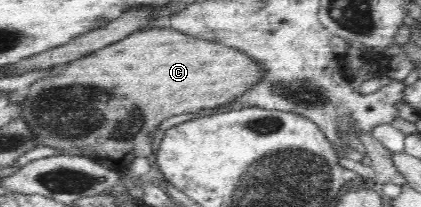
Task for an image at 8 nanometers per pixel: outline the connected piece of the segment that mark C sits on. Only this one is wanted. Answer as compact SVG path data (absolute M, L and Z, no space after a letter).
M144 28L140 31L136 31L131 35L126 36L118 42L113 42L104 48L95 50L90 54L84 55L78 58L78 60L69 62L66 65L59 65L59 70L47 77L38 79L31 84L28 88L25 101L22 104L22 110L20 112L21 118L25 120L25 123L30 127L31 133L34 135L34 140L37 144L42 146L50 146L50 148L58 148L61 150L62 155L84 155L98 161L98 164L103 164L108 168L114 168L114 172L124 173L126 166L131 164L134 158L138 156L148 157L152 155L152 138L156 132L156 128L160 126L160 122L164 122L166 118L176 116L178 114L186 114L188 112L196 113L199 110L205 108L215 108L228 101L232 101L233 98L243 95L246 90L252 88L254 82L260 80L260 68L259 64L252 62L252 59L245 54L242 54L235 48L229 46L222 46L220 42L216 44L209 38L194 38L188 34L184 34L179 30L173 28Z

